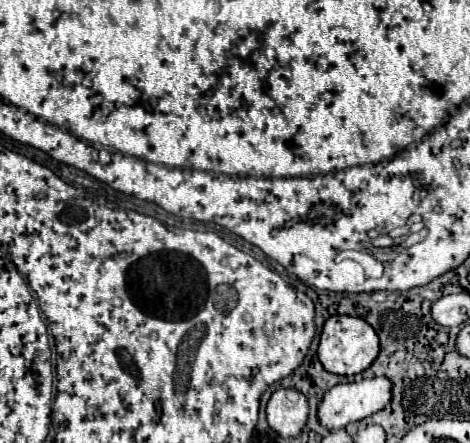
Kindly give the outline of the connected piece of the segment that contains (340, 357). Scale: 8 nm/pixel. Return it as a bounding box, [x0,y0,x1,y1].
[317,316,379,376]

